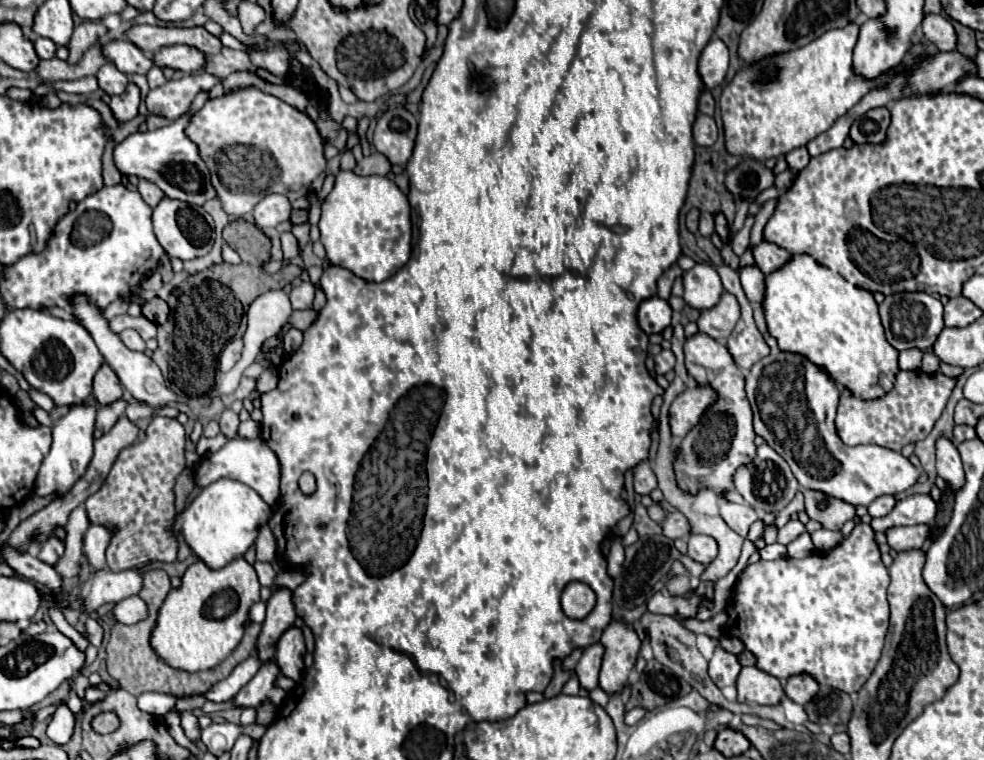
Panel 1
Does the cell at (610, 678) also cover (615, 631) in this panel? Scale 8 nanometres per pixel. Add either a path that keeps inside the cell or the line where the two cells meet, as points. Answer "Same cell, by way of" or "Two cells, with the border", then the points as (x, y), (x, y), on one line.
Same cell, by way of (611, 655)

